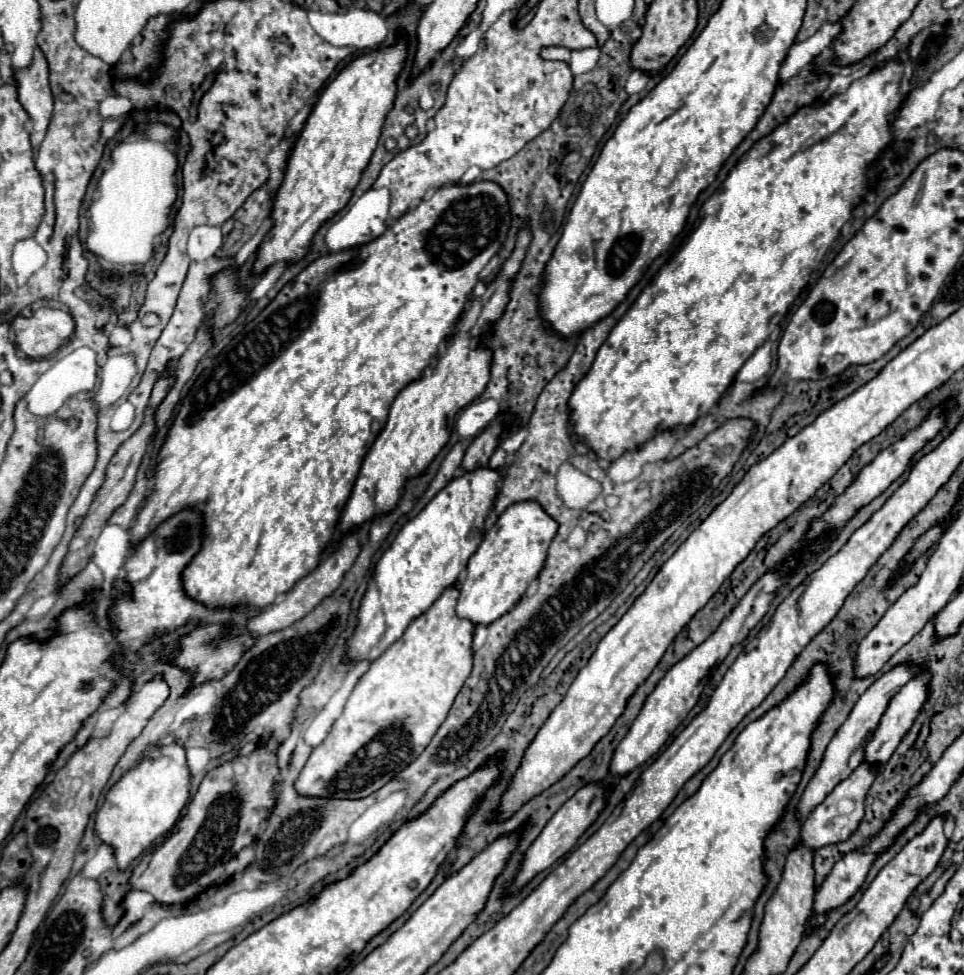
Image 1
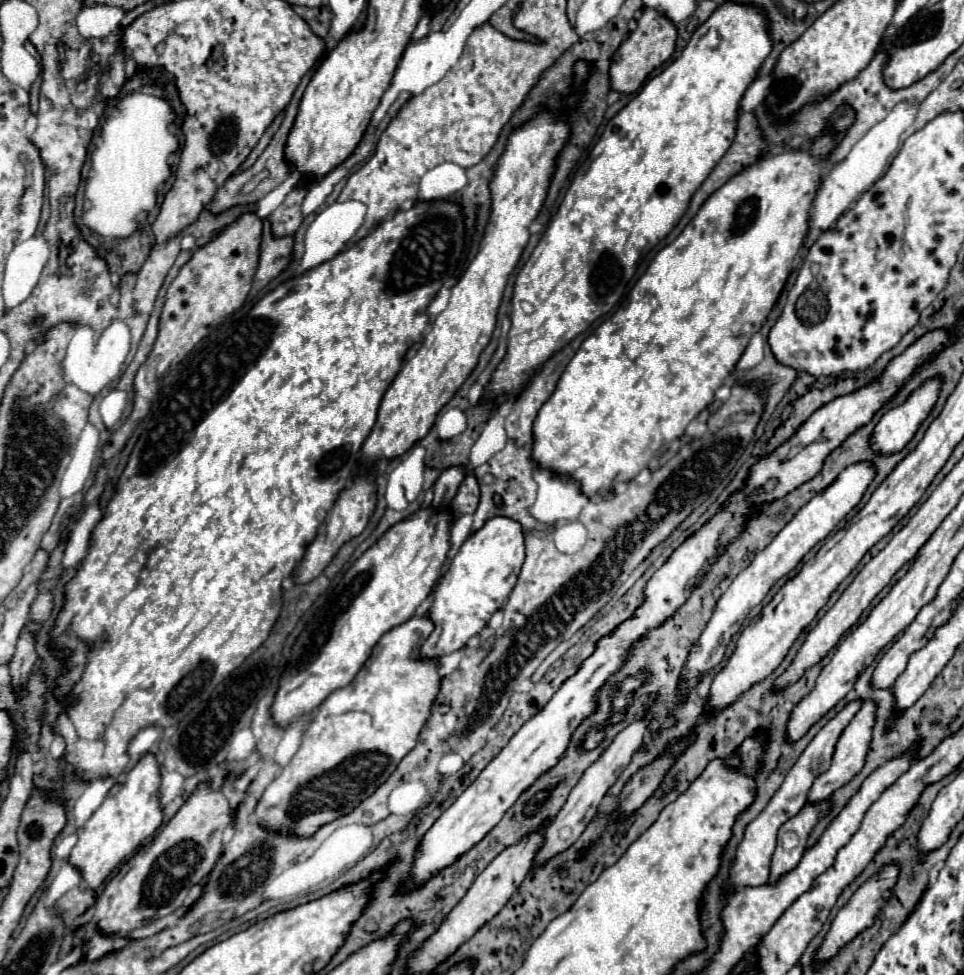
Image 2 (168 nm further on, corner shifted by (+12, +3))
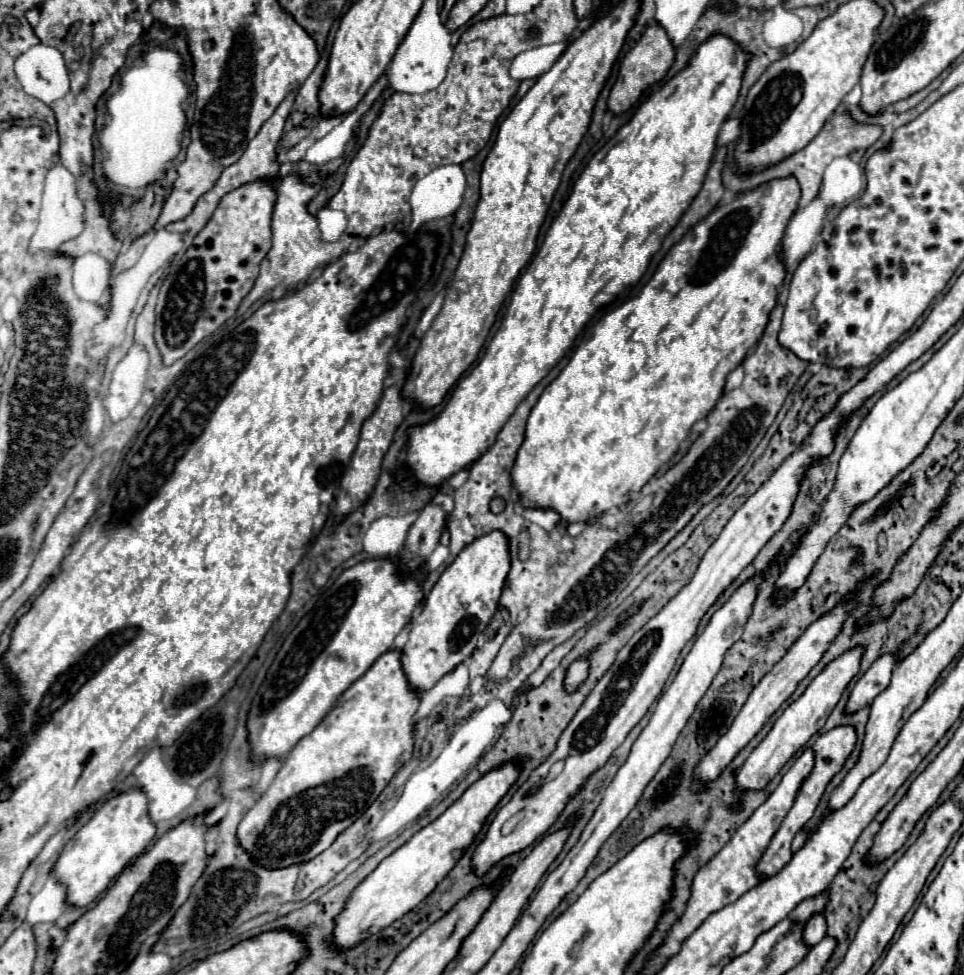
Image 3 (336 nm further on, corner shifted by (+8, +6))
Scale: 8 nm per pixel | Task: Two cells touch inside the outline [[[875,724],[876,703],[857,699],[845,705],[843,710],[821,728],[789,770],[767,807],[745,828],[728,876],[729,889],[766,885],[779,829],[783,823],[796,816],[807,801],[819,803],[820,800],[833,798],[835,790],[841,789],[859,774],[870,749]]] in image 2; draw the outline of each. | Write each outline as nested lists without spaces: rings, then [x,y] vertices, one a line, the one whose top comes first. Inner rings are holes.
[[[858,699],[851,701],[821,728],[821,731],[809,742],[807,748],[804,749],[789,770],[789,773],[785,776],[785,781],[783,781],[777,793],[771,797],[767,807],[759,813],[755,820],[748,823],[743,839],[736,848],[734,864],[731,867],[730,876],[728,876],[729,889],[736,890],[741,887],[766,885],[770,874],[771,859],[775,853],[775,847],[777,847],[779,829],[784,822],[796,816],[807,803],[808,792],[811,791],[812,784],[818,776],[827,772],[831,766],[837,741],[843,734],[843,729],[847,728],[847,725],[853,720],[855,713],[859,712],[862,704],[863,701]]]
[[[865,700],[859,712],[855,713],[853,720],[843,729],[843,734],[839,737],[833,753],[832,764],[827,772],[821,774],[812,784],[811,791],[808,792],[808,801],[819,803],[820,800],[833,798],[835,790],[841,789],[842,786],[848,784],[861,771],[866,761],[868,749],[872,742],[873,726],[876,724],[876,703],[872,700]]]

